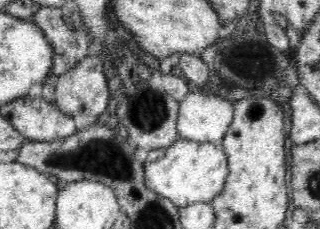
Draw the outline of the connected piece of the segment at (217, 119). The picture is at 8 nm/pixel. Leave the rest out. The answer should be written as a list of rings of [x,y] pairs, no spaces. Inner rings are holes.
[[[195,89],[178,103],[176,128],[181,139],[175,140],[163,157],[143,163],[145,185],[179,208],[192,203],[209,204],[222,190],[228,174],[227,156],[221,142],[231,123],[234,105],[223,96],[206,95]]]

